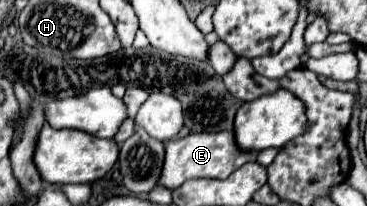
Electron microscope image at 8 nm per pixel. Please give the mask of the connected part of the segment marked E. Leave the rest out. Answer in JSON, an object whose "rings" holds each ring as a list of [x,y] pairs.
{"rings":[[[219,131],[219,133],[191,133],[183,139],[173,139],[165,145],[165,161],[161,169],[161,187],[177,189],[189,179],[209,177],[209,179],[227,179],[237,167],[245,165],[247,161],[253,161],[255,155],[247,151],[239,151],[233,133],[231,131]]]}

